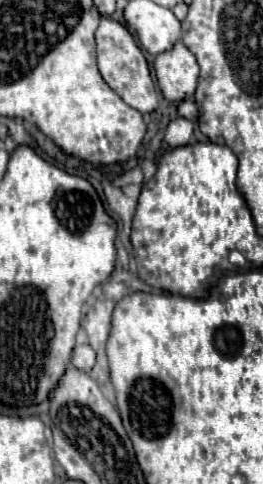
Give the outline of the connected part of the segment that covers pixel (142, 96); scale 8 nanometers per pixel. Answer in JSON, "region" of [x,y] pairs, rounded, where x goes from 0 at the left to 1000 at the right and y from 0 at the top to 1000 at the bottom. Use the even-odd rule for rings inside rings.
{"region":[[[407,33],[384,37],[384,50],[369,58],[369,132],[392,165],[513,227],[536,236],[582,231],[597,223],[597,194],[589,194],[589,174],[567,153],[559,124],[529,95],[513,91],[498,66],[460,50],[437,45]]]}

